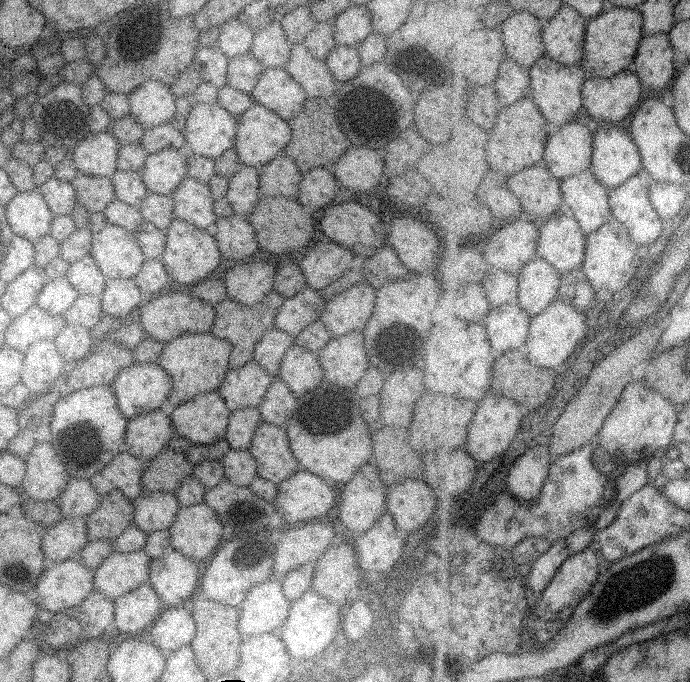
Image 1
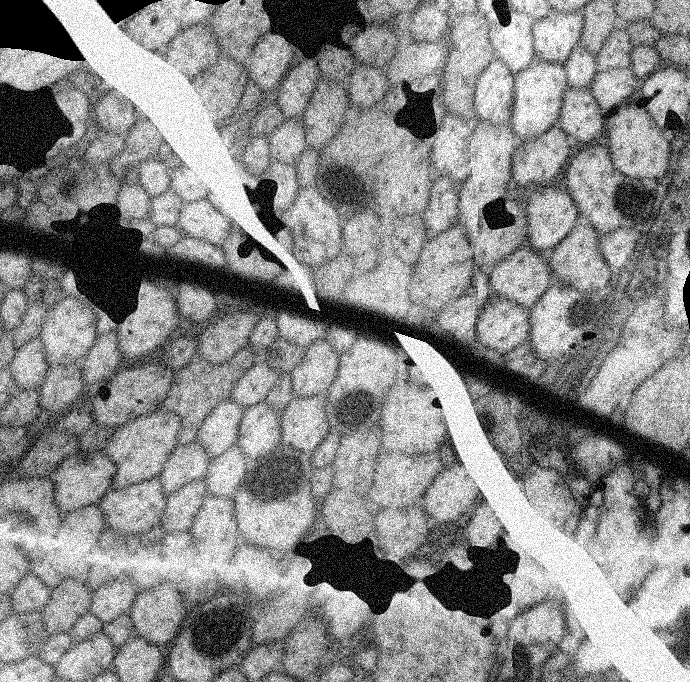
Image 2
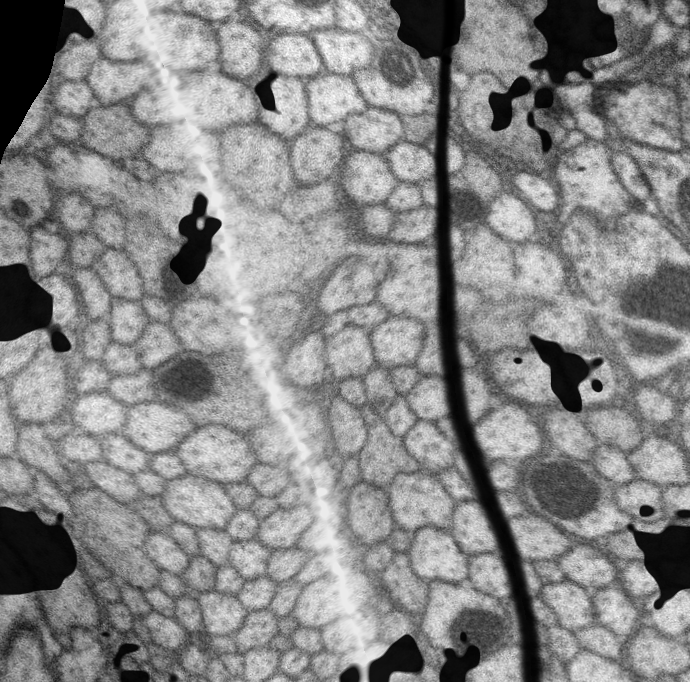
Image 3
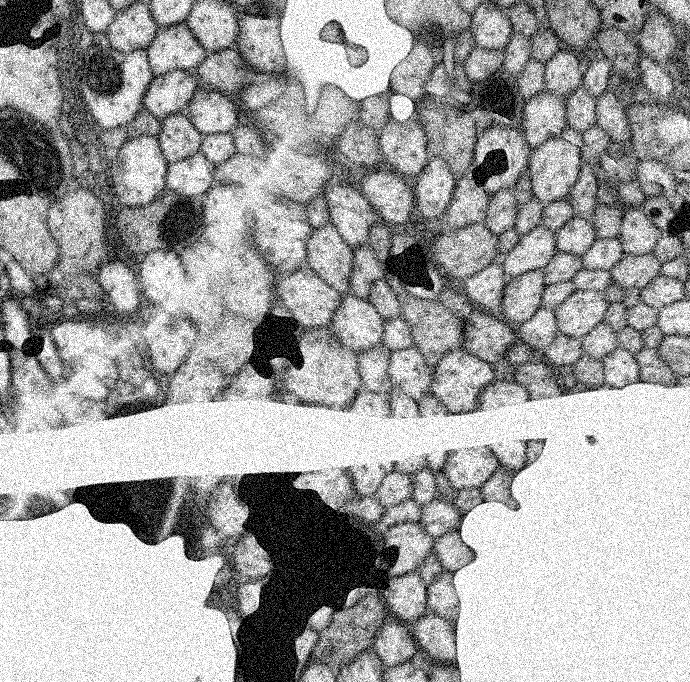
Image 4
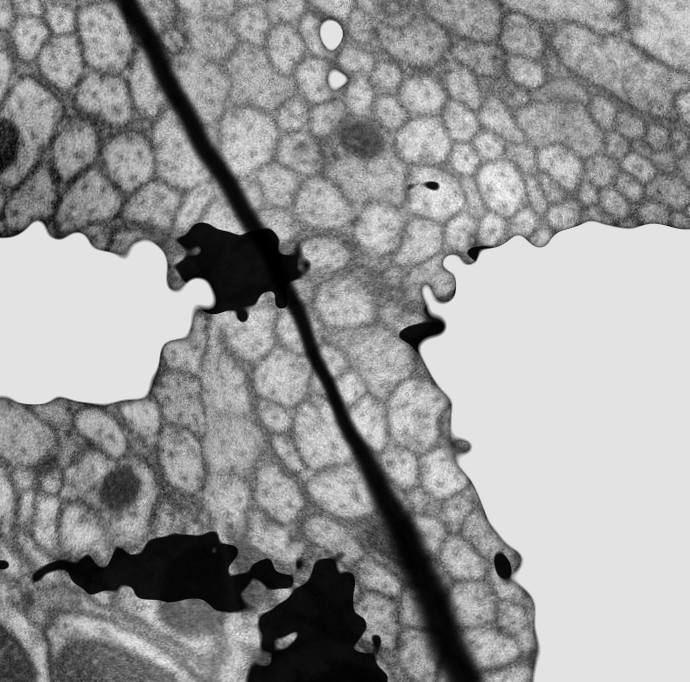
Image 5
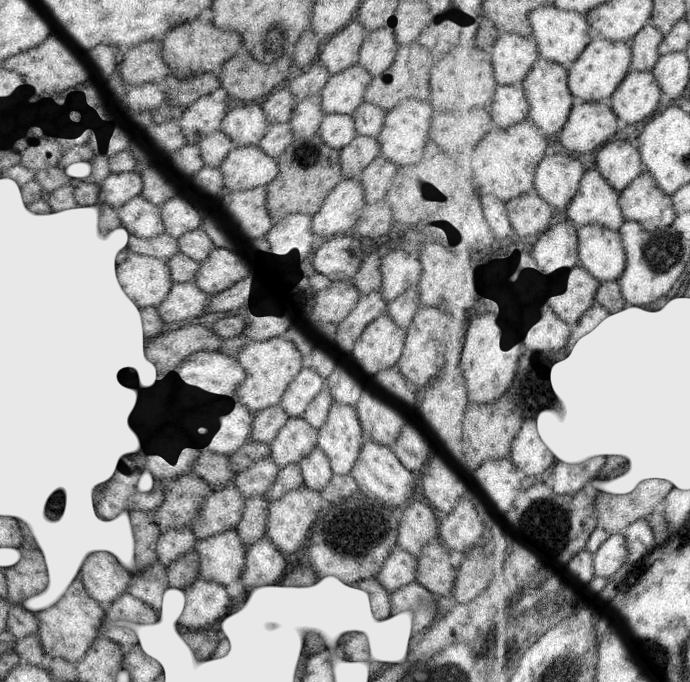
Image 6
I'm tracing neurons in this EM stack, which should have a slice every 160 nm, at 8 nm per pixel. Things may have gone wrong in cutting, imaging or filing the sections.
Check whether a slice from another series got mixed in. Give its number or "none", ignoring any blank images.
none

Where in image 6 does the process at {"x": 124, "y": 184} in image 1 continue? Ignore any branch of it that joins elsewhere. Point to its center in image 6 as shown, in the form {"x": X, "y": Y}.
{"x": 139, "y": 215}

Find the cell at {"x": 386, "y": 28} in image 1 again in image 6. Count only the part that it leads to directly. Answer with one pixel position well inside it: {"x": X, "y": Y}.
{"x": 377, "y": 50}

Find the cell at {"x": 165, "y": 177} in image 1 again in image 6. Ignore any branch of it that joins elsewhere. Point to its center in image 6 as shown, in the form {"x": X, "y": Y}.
{"x": 179, "y": 217}

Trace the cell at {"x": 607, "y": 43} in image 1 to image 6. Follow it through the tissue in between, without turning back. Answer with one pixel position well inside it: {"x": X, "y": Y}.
{"x": 596, "y": 76}

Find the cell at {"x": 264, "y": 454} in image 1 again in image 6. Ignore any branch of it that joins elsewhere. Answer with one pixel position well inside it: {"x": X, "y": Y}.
{"x": 339, "y": 439}

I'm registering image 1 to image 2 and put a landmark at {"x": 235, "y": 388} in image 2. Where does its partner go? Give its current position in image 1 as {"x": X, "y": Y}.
{"x": 278, "y": 321}

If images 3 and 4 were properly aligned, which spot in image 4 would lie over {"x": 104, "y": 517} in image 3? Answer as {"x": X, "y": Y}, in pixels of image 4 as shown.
{"x": 645, "y": 118}

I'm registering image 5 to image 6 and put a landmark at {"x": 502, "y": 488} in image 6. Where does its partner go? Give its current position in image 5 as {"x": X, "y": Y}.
{"x": 169, "y": 449}

